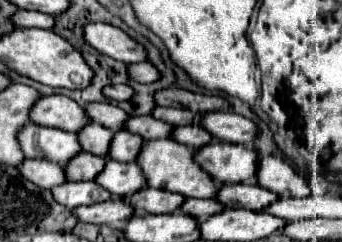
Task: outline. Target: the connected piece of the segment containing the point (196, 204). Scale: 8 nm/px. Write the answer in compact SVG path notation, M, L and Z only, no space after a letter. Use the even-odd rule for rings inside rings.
M214 198L212 200L186 200L182 204L182 212L196 216L198 220L206 220L208 216L222 212L222 210L224 210L224 204L216 204Z

